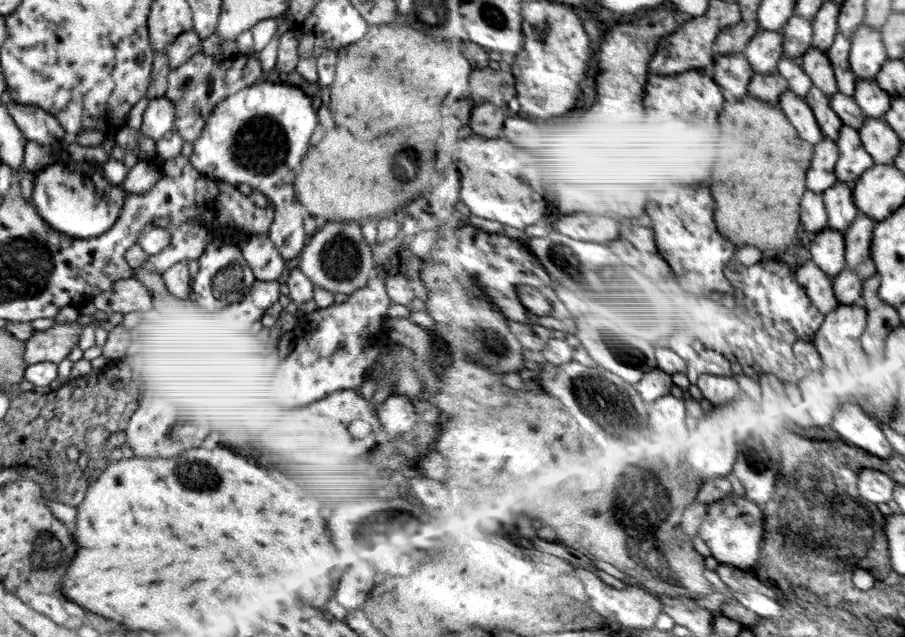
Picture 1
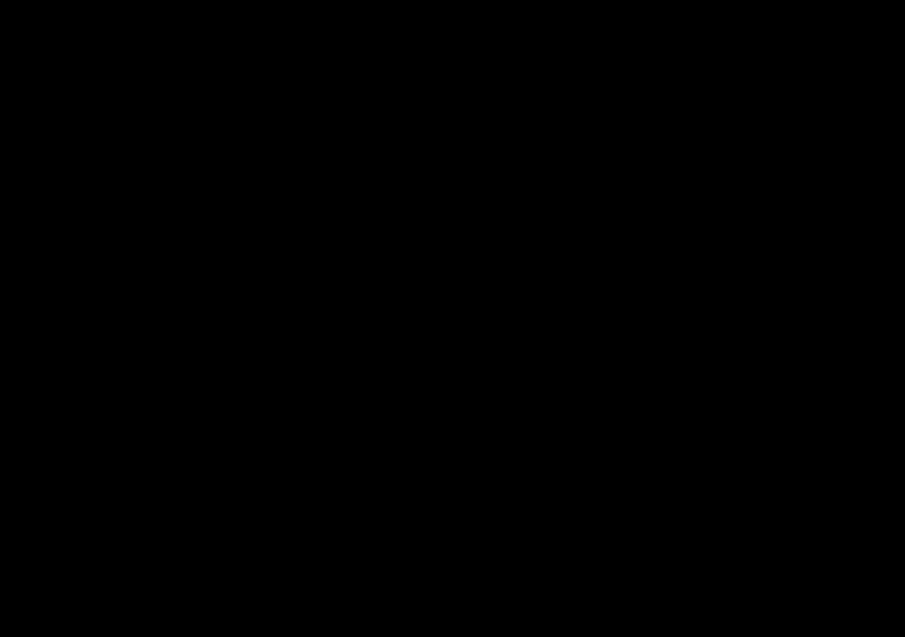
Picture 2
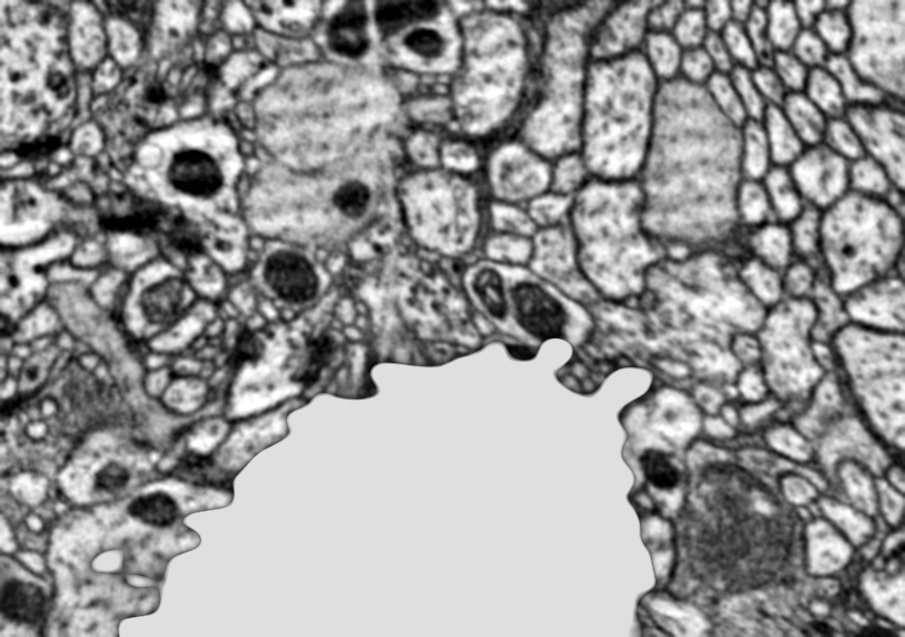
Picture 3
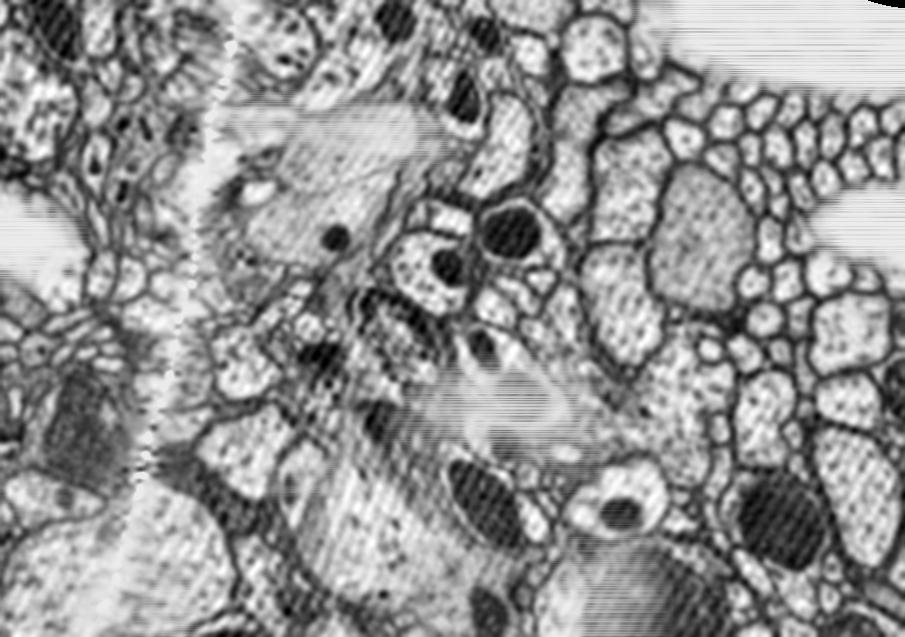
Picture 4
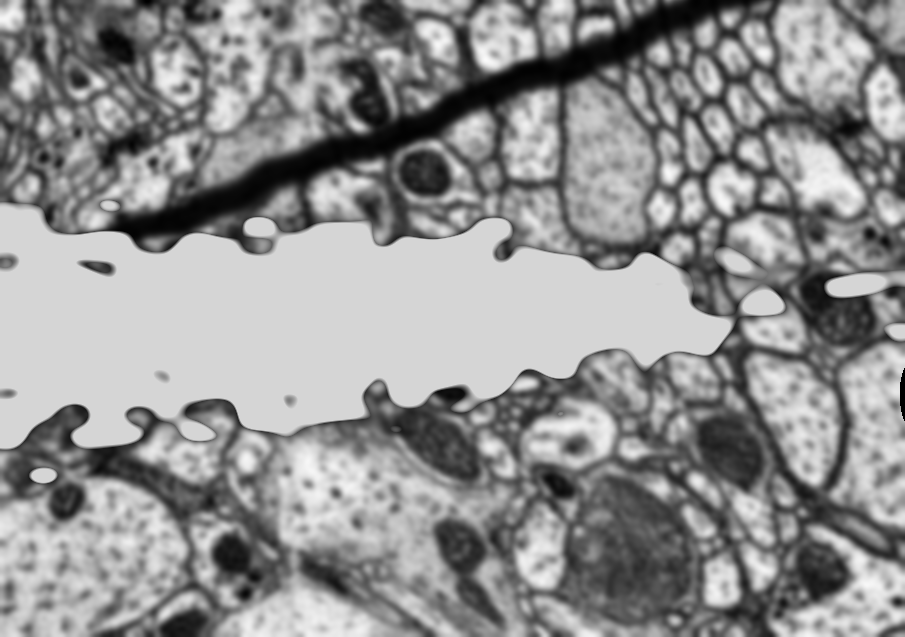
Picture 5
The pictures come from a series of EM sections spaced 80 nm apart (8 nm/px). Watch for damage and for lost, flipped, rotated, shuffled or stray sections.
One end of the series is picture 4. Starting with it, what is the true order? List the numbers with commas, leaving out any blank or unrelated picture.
4, 5, 3, 1

